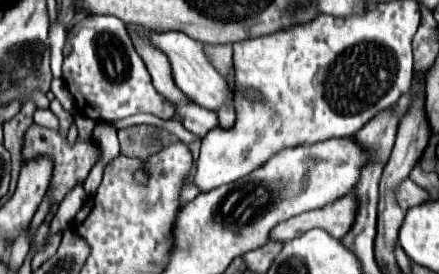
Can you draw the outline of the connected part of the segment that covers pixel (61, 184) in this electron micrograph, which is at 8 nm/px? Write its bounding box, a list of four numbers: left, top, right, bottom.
[23,99,101,209]

